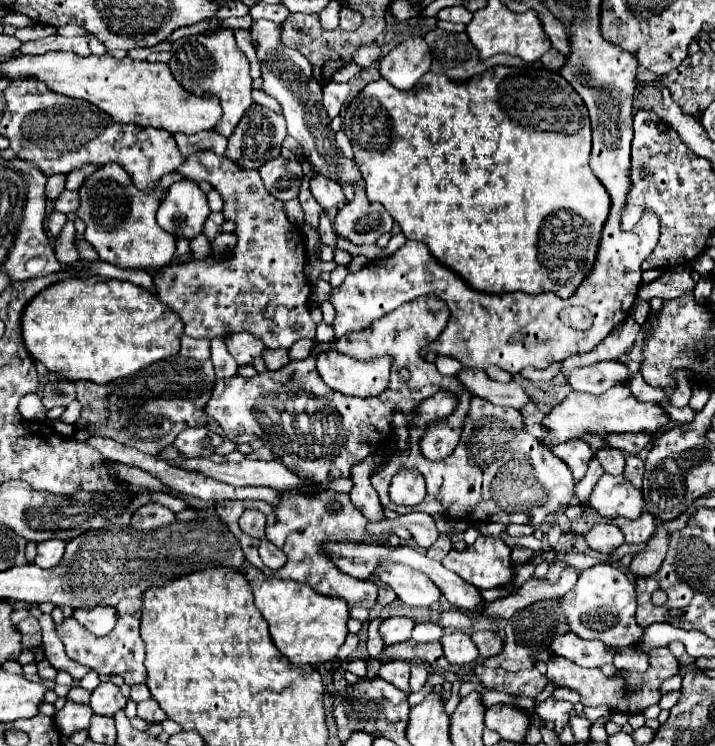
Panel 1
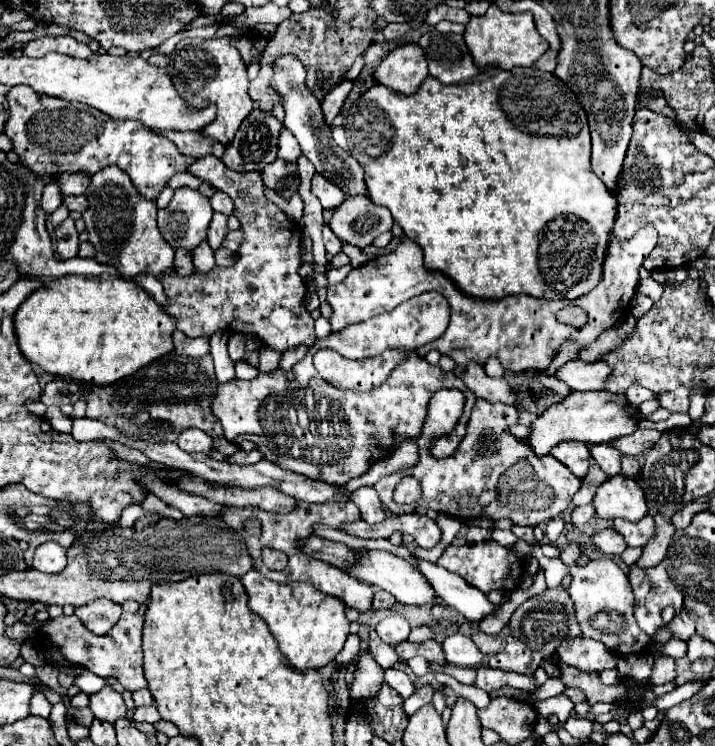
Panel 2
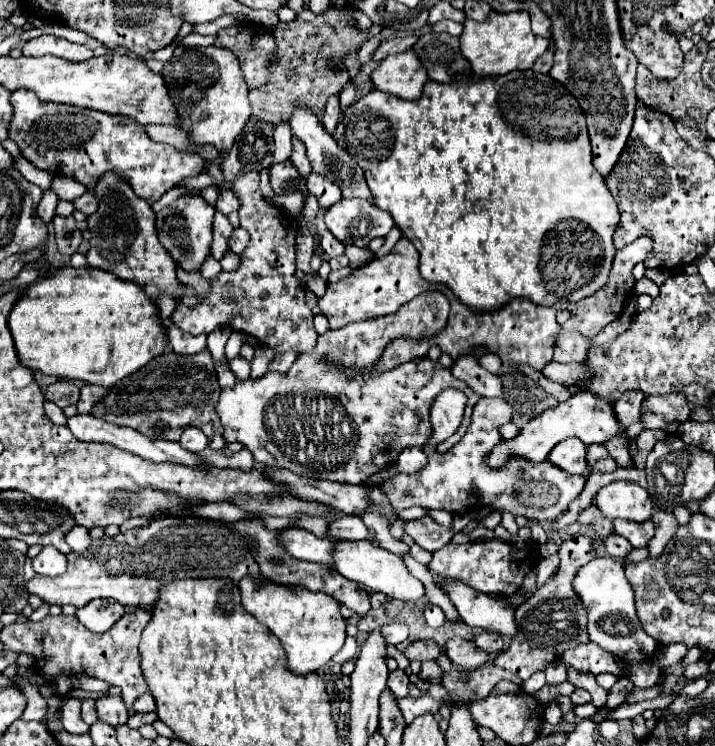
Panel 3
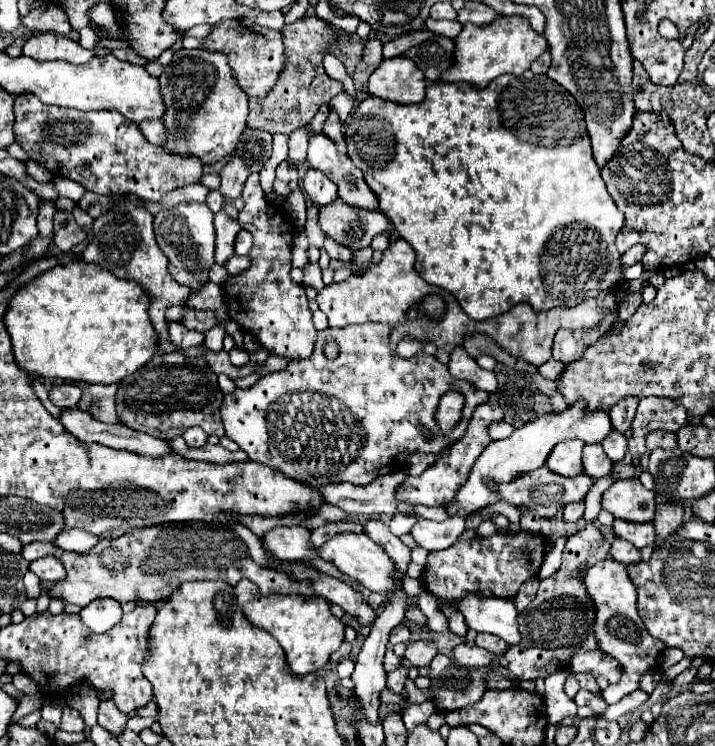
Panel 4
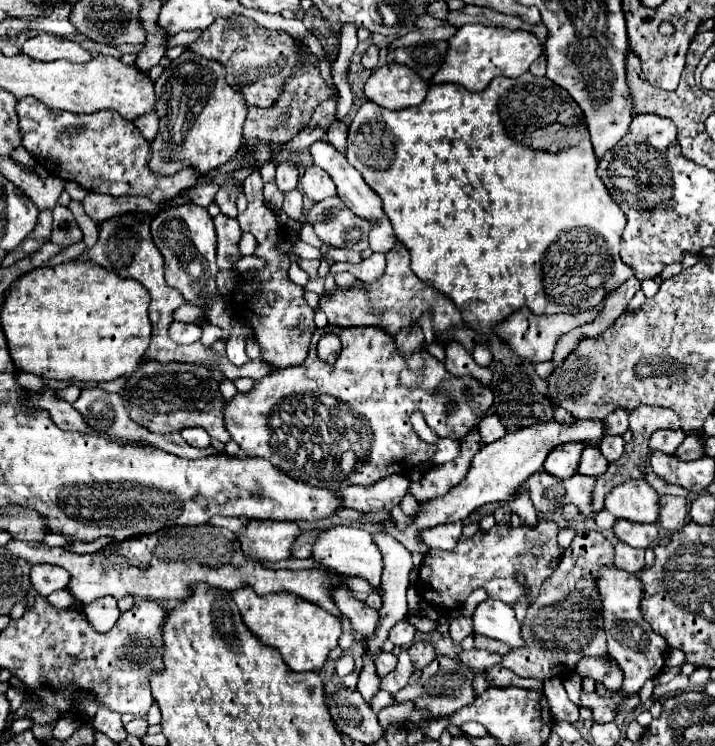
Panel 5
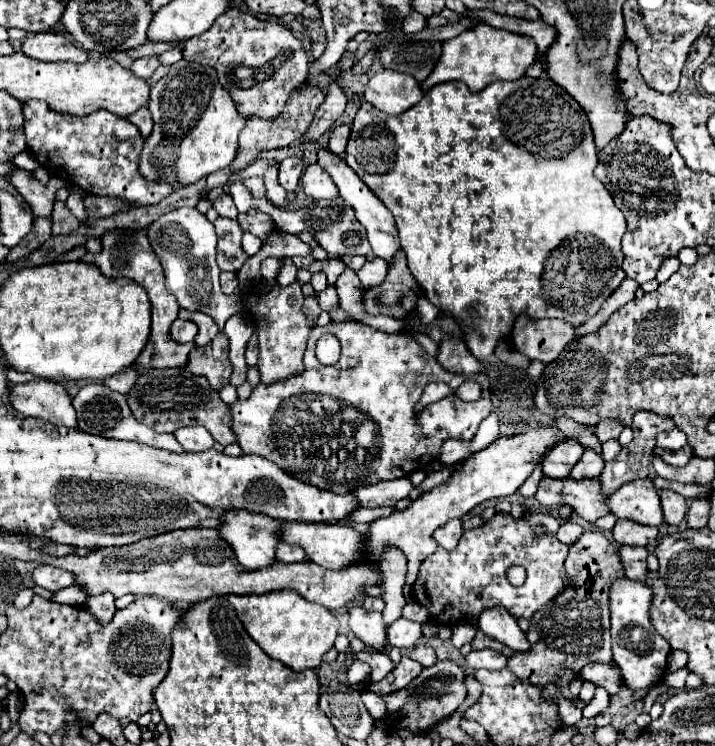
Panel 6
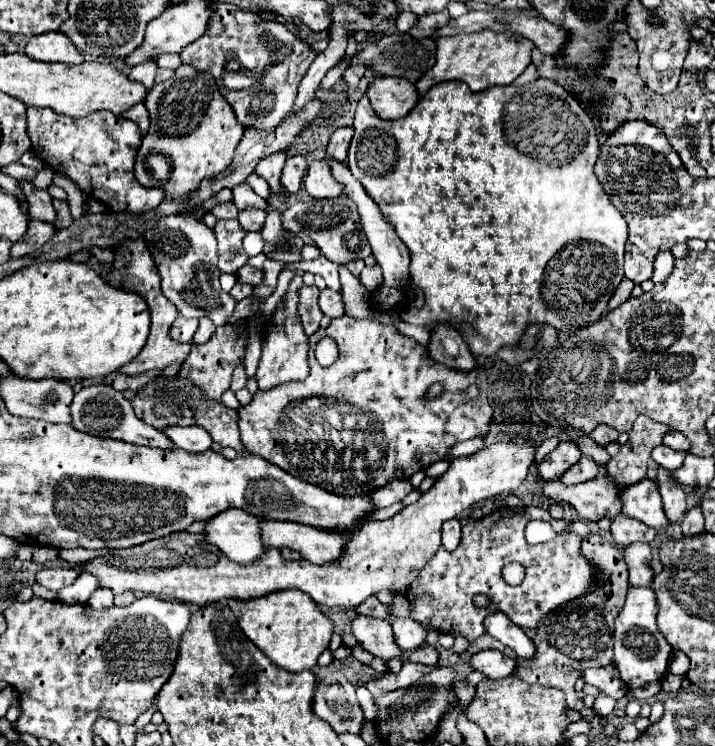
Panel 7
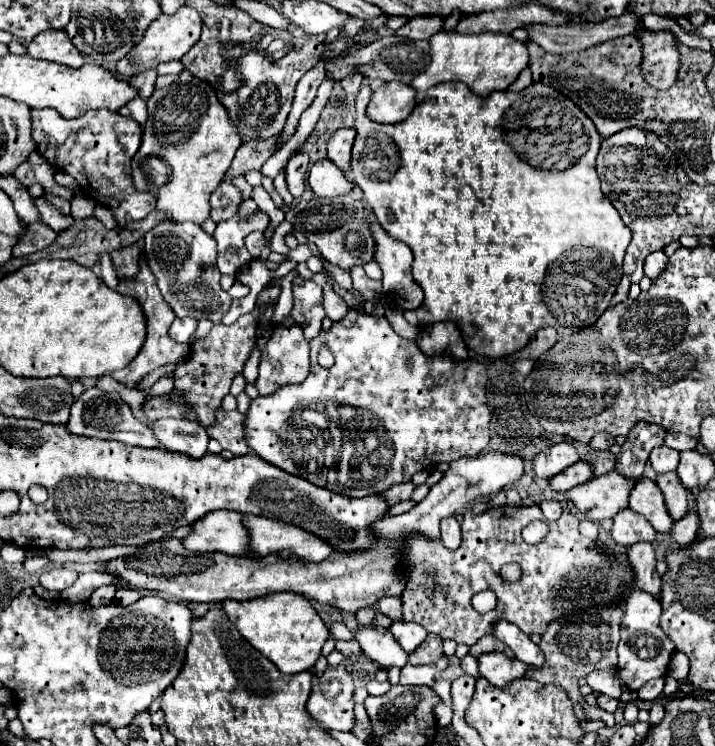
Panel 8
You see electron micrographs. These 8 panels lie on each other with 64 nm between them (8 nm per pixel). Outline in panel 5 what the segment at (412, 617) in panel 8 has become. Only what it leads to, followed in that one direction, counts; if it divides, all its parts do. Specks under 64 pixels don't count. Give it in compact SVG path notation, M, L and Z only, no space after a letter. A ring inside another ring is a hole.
M538 518L536 526L510 526L510 524L494 524L488 532L478 530L474 536L462 536L454 550L430 550L420 564L420 574L416 582L416 590L422 600L432 606L438 606L446 612L454 612L464 606L466 598L476 590L484 588L488 598L502 600L508 606L516 606L520 596L528 596L528 604L532 604L538 596L538 590L544 580L552 576L552 562L562 558L562 550L556 542L558 524L552 520ZM514 572L524 572L524 584L514 580Z

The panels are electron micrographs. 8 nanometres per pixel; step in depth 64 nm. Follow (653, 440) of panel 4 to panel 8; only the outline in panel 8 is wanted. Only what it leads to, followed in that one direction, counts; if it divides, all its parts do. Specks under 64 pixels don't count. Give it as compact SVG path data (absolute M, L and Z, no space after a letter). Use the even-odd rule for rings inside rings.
M666 434L666 446L682 452L682 450L694 450L698 444L698 438L692 438L692 436L684 436L684 434Z

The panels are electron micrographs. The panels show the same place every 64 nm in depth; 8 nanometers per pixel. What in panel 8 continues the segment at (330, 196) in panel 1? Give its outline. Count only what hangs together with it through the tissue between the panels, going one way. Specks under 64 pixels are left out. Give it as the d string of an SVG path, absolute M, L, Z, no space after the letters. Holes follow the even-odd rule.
M328 158L312 164L308 174L308 184L312 192L320 198L342 196L354 188L354 182L348 182L344 172L340 172L340 168L336 168L336 164L332 164Z

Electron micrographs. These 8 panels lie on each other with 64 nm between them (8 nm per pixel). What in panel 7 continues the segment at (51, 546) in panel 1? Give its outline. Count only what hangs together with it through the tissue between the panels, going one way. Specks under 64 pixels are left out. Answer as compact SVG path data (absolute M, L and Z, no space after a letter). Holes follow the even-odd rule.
M46 568L36 574L36 582L48 590L62 590L78 578L78 572L72 568Z

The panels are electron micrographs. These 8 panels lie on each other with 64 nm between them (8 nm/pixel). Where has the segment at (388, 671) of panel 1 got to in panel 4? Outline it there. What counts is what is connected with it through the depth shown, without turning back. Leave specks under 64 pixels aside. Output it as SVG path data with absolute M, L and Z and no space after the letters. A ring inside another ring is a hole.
M398 666L394 672L386 674L386 686L390 690L394 690L396 694L400 694L404 690L404 682L408 678L408 668L406 666Z

